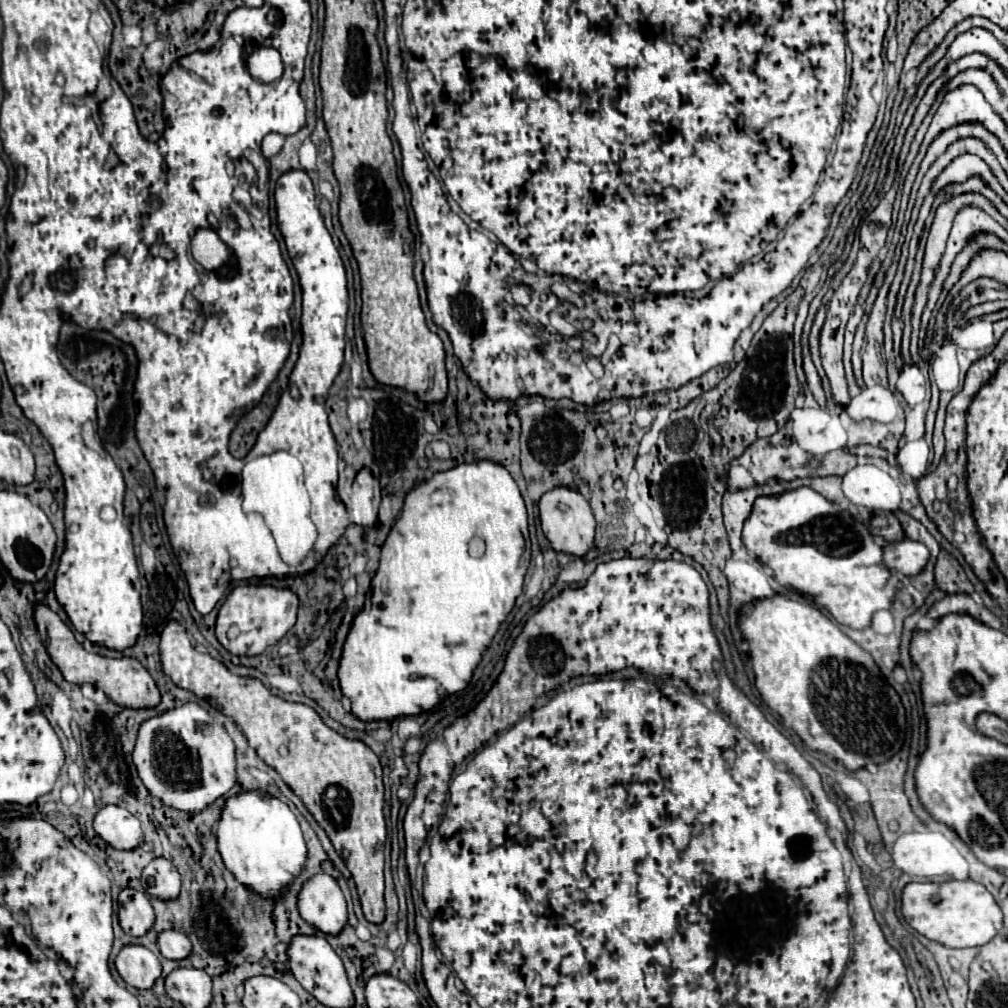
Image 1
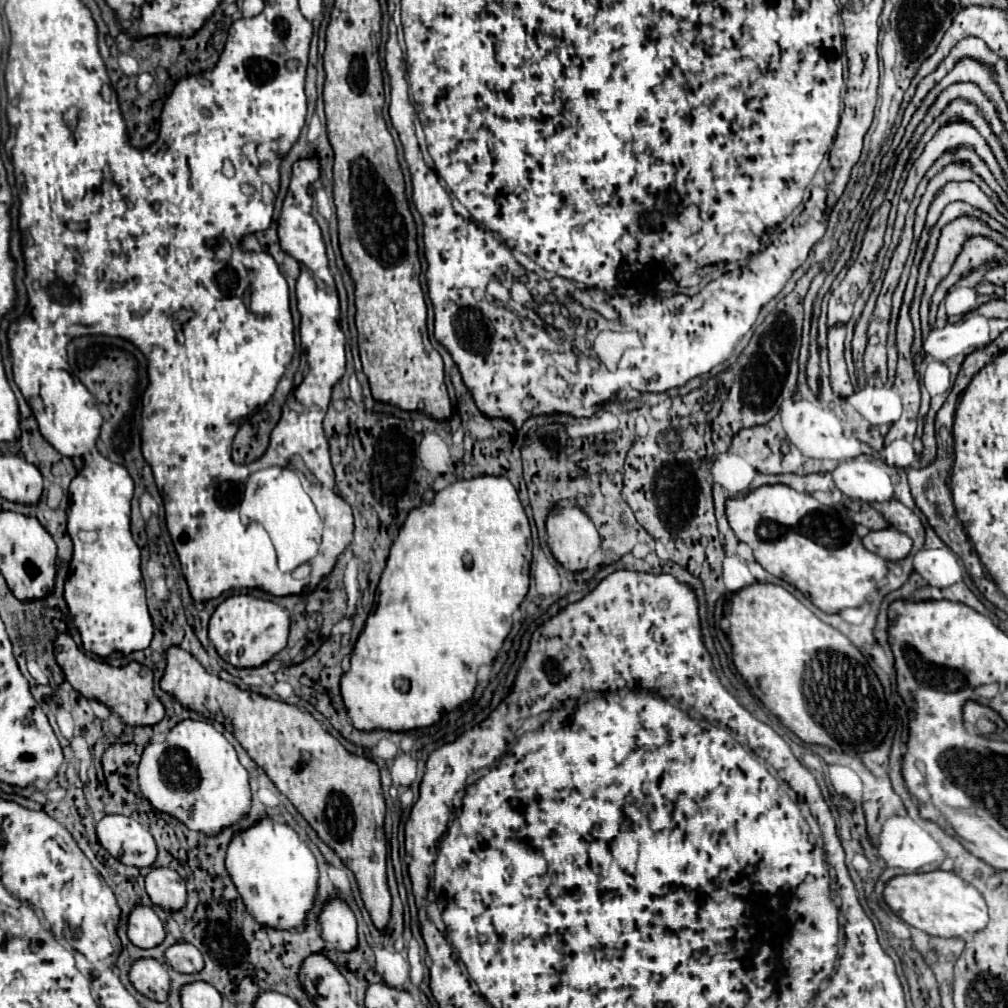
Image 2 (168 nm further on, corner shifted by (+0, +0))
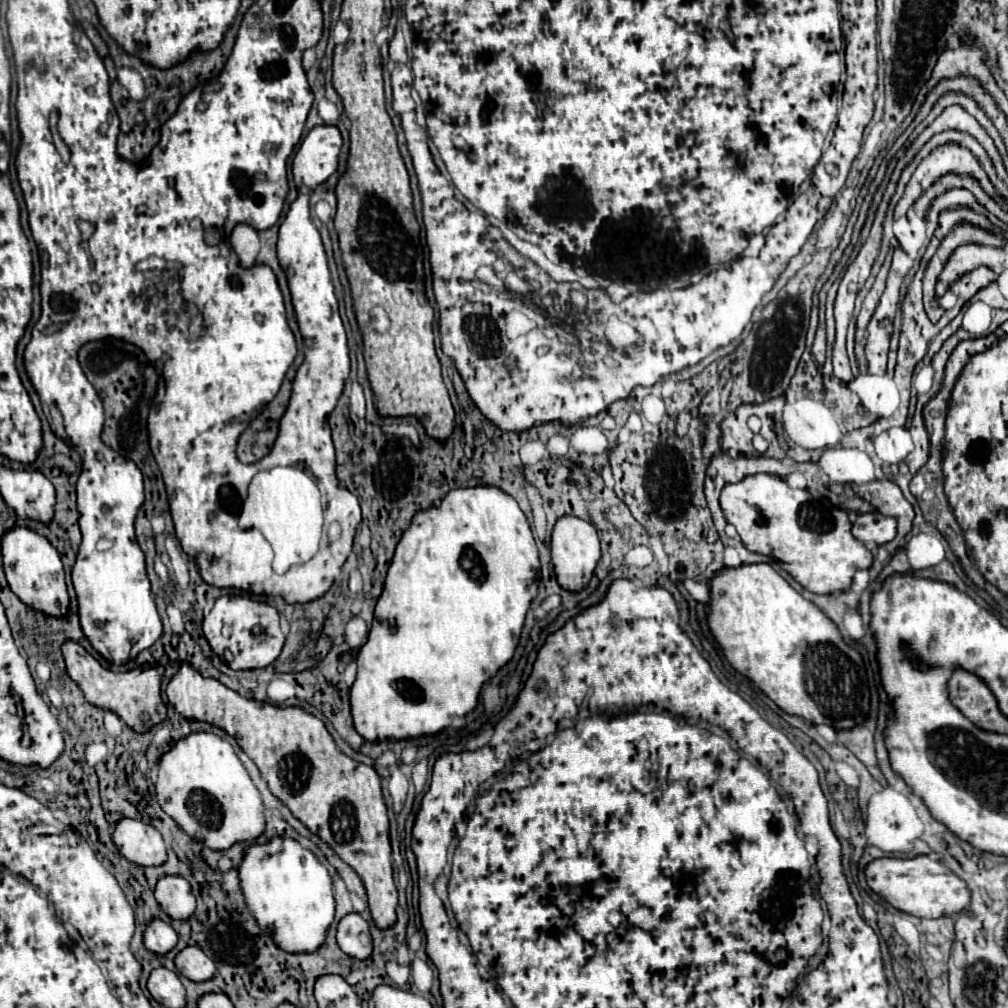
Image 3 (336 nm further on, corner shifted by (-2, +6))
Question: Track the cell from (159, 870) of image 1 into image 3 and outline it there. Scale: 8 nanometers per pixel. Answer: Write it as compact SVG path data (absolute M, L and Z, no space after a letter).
M162 876L156 882L154 896L160 904L160 908L176 920L186 920L194 914L196 900L194 894L190 892L190 886L184 878L180 876Z

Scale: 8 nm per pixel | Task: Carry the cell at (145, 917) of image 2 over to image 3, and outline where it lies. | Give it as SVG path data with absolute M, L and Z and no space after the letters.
M152 918L148 924L146 924L146 930L144 930L144 946L150 950L150 952L156 952L156 954L166 954L168 950L172 950L178 942L178 934L174 932L174 928L160 920L160 918Z

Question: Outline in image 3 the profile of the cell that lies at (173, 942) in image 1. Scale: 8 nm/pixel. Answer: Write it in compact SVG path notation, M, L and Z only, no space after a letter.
M186 946L184 950L180 950L174 958L174 964L180 974L184 974L186 978L190 978L194 982L212 978L214 970L216 970L214 962L198 946Z

